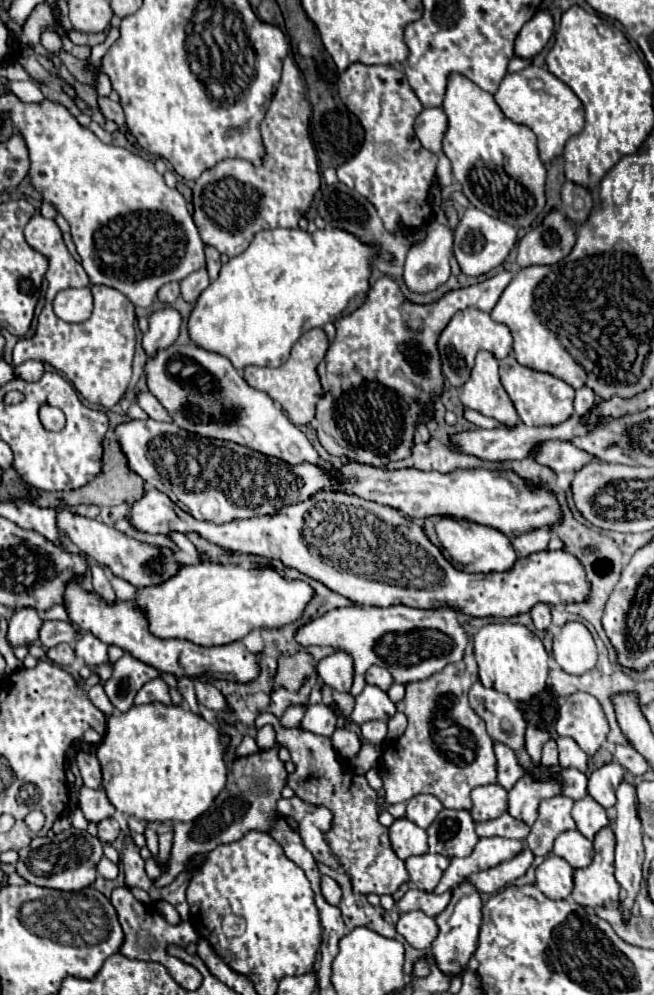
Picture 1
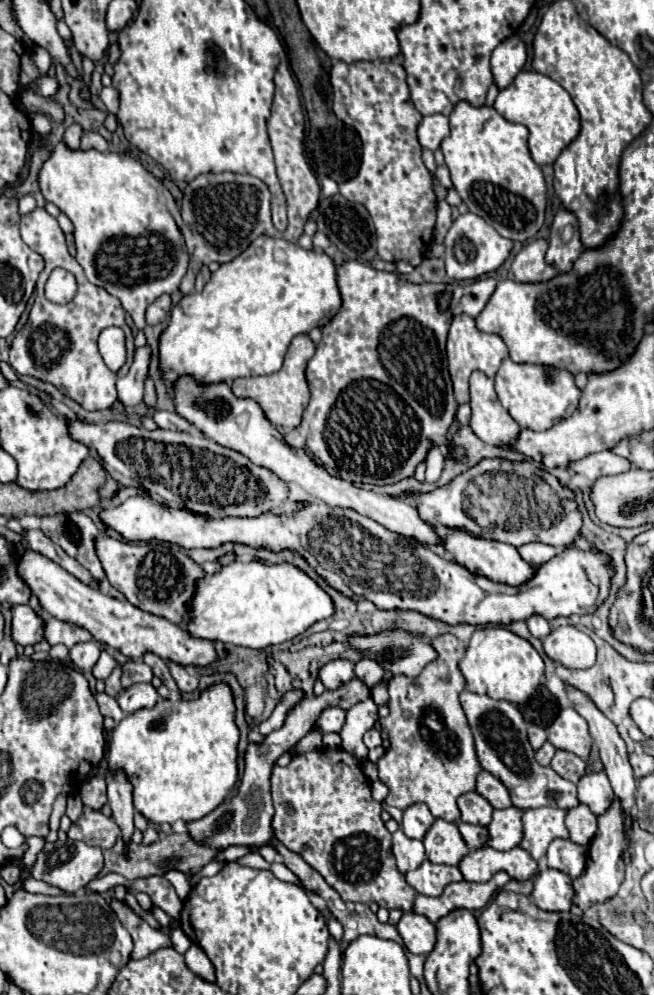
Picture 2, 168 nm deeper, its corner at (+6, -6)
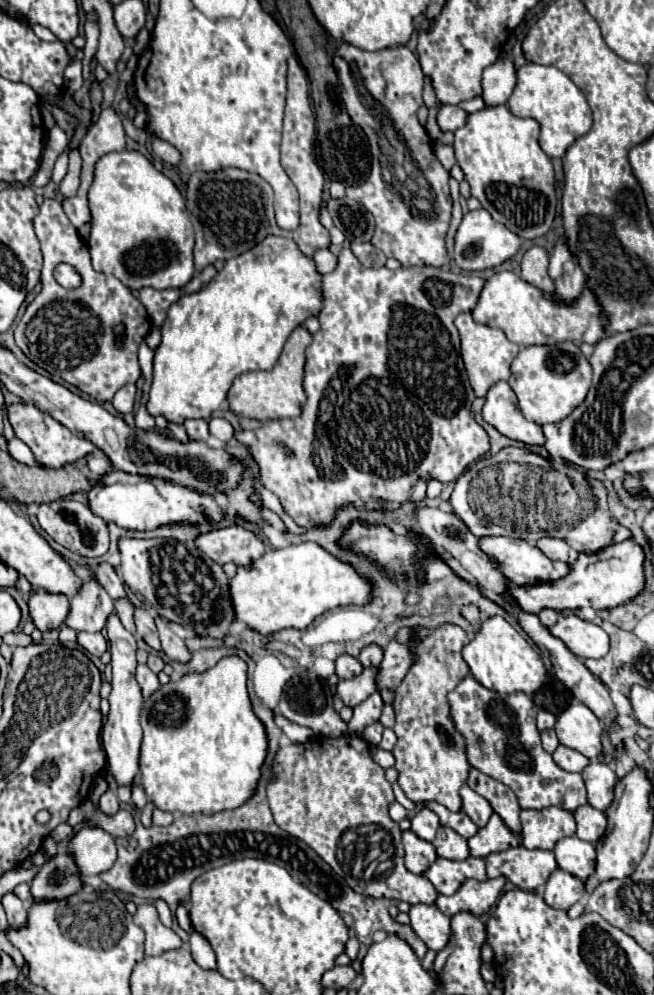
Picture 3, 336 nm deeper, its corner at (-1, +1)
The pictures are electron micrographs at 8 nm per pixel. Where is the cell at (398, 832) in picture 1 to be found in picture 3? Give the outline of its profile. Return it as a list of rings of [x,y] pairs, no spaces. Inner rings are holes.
[[[403,831],[403,845],[405,845],[405,867],[411,873],[423,873],[435,859],[435,847],[417,837],[413,831]]]

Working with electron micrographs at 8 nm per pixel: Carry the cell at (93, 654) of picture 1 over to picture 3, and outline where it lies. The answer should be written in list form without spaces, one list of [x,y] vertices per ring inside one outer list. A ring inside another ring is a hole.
[[[77,633],[77,643],[95,657],[101,657],[107,651],[107,641],[101,633]]]

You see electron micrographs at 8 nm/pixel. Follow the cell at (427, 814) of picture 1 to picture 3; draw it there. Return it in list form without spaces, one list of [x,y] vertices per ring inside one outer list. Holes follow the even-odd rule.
[[[423,807],[415,813],[415,817],[411,819],[411,831],[415,835],[419,835],[421,839],[425,841],[433,841],[435,839],[435,833],[439,829],[439,817],[433,809],[429,807]]]

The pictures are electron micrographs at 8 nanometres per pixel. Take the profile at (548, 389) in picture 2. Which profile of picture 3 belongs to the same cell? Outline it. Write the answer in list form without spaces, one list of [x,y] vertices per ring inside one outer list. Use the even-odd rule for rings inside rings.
[[[565,341],[563,345],[523,347],[511,363],[509,387],[515,391],[519,409],[525,415],[525,419],[537,425],[545,425],[545,423],[559,423],[577,405],[583,403],[591,387],[591,377],[593,377],[591,365],[583,357],[581,349],[575,343]]]

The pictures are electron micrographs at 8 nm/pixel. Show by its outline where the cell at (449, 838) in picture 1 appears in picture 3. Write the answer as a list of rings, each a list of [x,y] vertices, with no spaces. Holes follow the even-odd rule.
[[[441,827],[433,839],[433,847],[437,849],[439,857],[463,861],[469,857],[469,845],[467,839],[455,833],[451,827]]]

